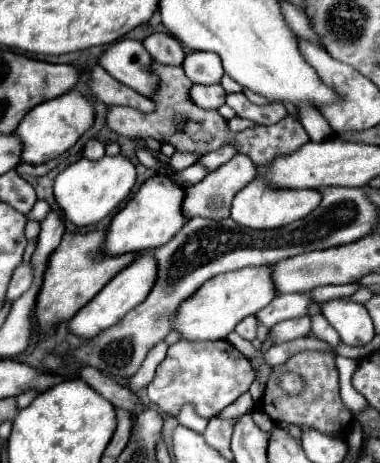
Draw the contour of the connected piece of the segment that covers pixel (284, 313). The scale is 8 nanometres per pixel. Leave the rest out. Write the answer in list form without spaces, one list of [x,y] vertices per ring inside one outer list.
[[[308,293],[278,295],[270,305],[266,305],[264,309],[260,309],[256,313],[256,319],[260,319],[260,323],[264,323],[266,327],[274,327],[280,321],[308,315],[310,303],[312,303],[312,299]]]

